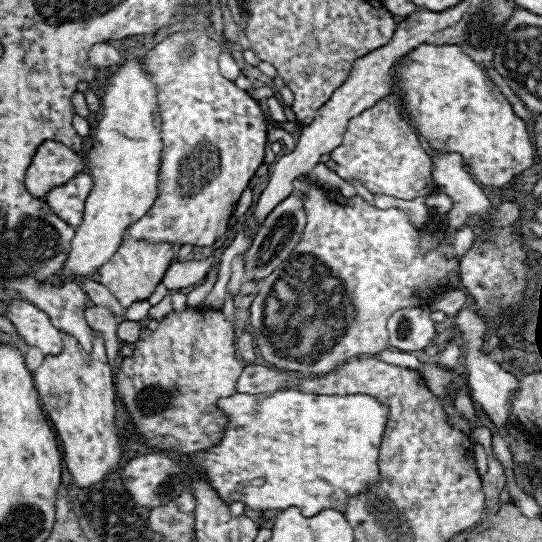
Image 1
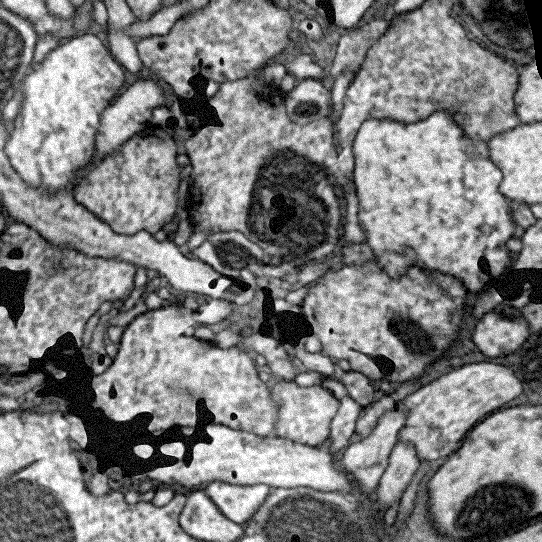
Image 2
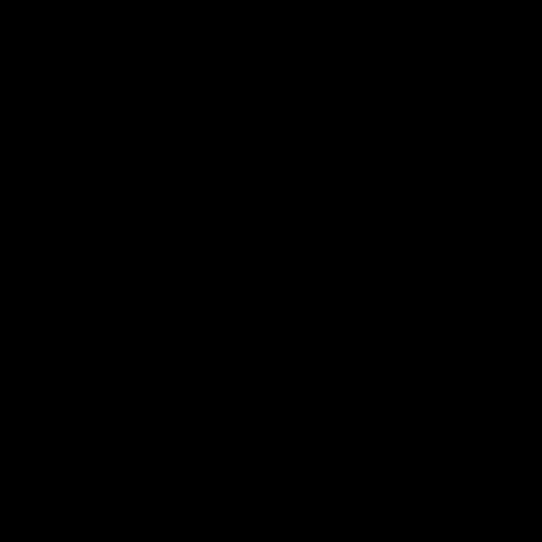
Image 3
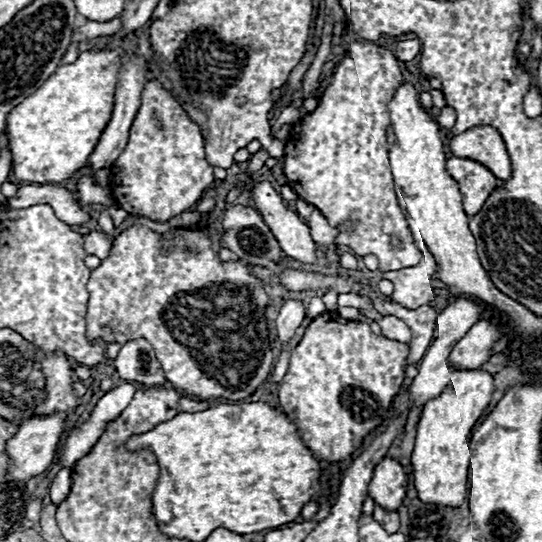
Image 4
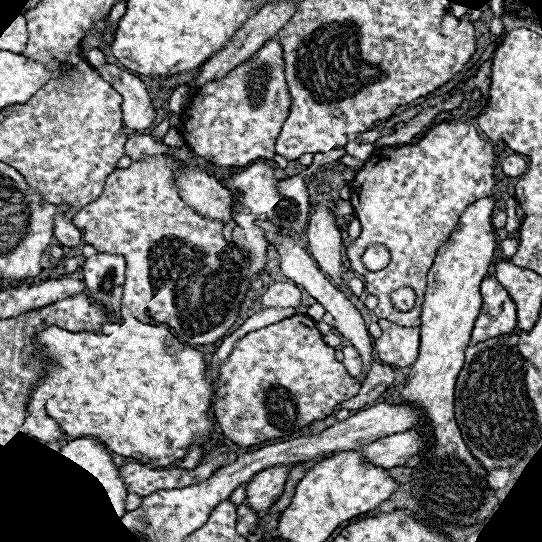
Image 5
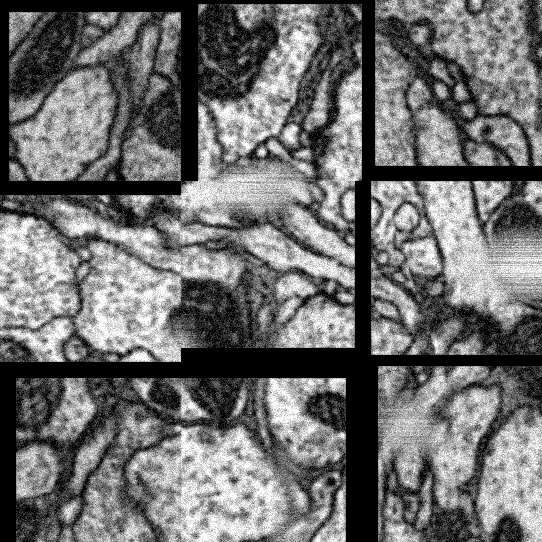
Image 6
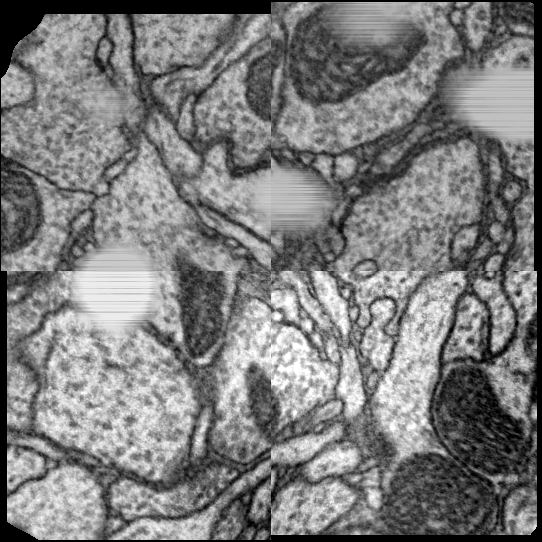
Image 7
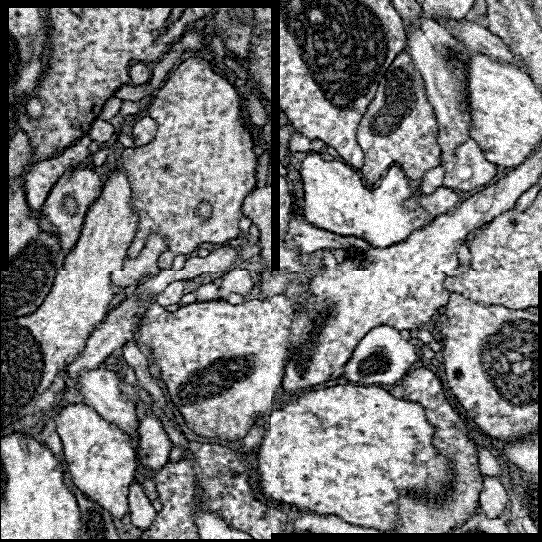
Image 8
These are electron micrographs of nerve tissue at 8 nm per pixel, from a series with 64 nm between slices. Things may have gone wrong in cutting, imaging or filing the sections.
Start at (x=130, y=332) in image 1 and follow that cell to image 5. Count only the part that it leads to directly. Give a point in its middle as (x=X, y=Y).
(x=352, y=363)

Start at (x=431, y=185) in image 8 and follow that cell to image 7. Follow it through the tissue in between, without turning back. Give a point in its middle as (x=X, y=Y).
(x=185, y=124)

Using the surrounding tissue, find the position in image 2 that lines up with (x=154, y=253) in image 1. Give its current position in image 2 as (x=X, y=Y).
(x=275, y=403)

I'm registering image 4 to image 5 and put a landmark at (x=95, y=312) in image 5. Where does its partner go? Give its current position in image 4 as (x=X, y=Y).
(x=154, y=401)

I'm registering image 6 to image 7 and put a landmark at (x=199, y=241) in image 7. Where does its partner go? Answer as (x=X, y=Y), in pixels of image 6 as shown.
(x=183, y=264)

